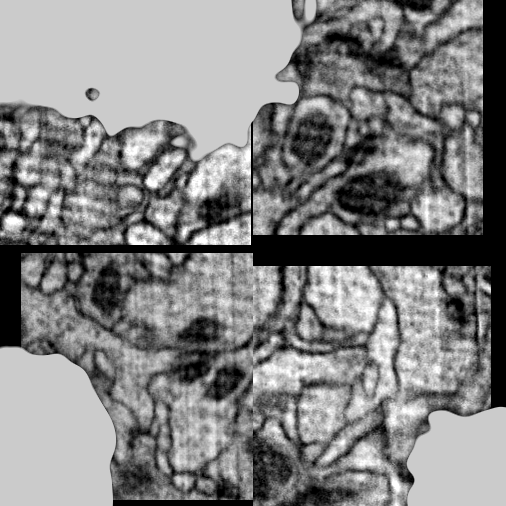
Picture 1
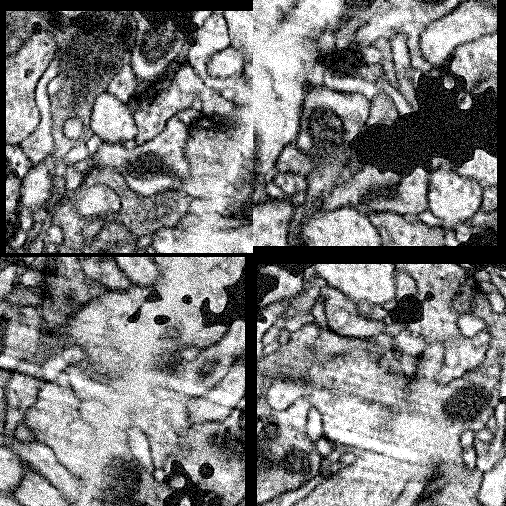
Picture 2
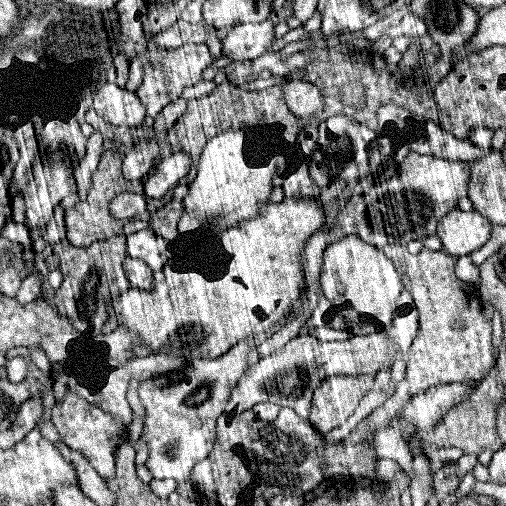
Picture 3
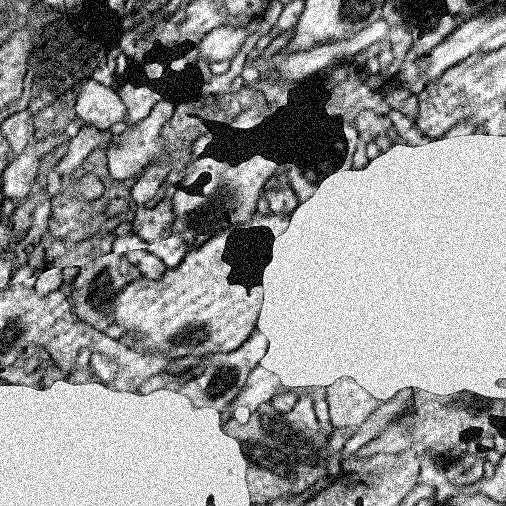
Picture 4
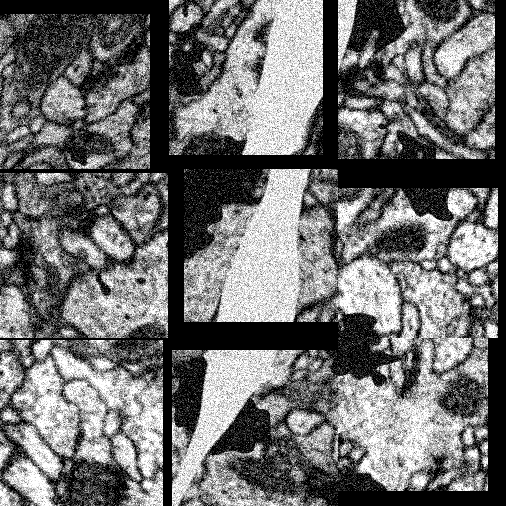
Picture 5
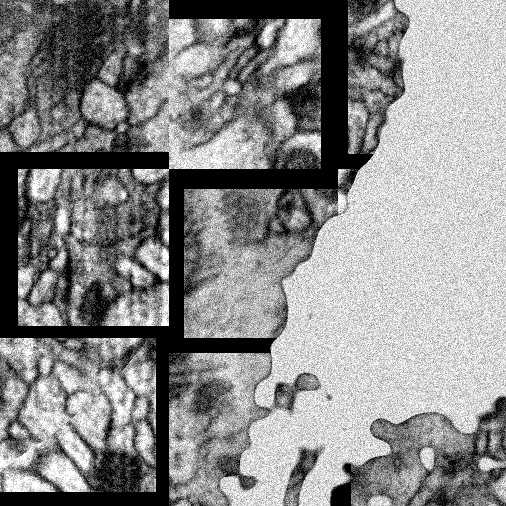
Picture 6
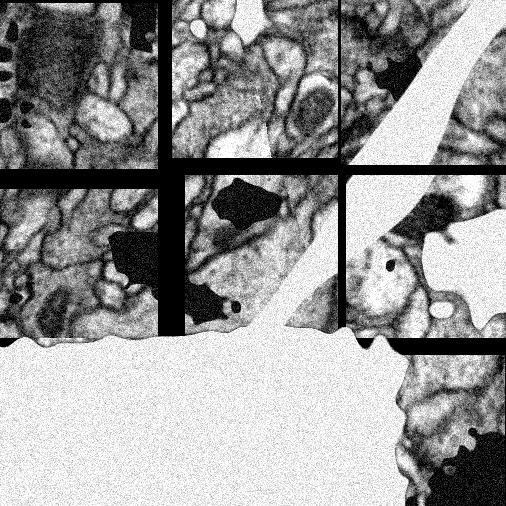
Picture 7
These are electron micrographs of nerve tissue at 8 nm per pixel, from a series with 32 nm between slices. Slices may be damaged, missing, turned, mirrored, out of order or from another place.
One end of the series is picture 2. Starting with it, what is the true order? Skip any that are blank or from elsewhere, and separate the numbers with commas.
2, 5, 6, 4, 1, 7, 3

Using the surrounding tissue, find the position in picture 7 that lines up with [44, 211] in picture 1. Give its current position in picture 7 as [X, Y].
[24, 245]

